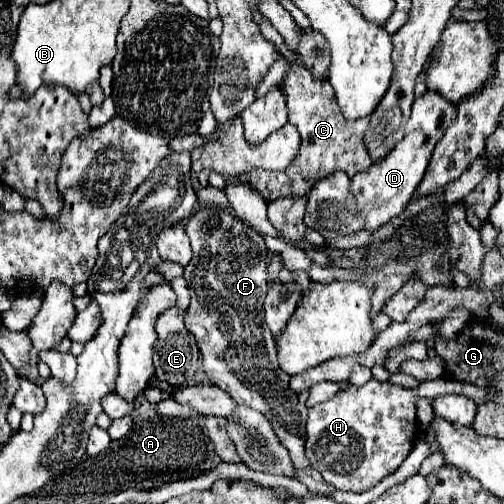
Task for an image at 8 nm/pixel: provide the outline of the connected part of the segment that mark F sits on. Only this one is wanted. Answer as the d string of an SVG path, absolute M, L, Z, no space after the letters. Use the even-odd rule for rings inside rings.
M202 206L186 222L192 260L184 268L184 278L192 300L184 320L202 352L210 382L226 390L238 404L246 404L268 418L276 436L290 452L296 478L304 482L308 490L316 494L332 492L334 488L322 480L304 456L308 406L300 402L298 392L290 388L290 376L278 364L276 342L264 322L264 298L268 290L268 250L264 238L234 212L220 206Z

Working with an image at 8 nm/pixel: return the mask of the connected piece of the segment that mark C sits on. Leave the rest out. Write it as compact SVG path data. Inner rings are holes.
M256 14L256 22L262 28L262 34L276 42L280 46L282 56L286 56L294 66L288 72L288 76L282 80L282 90L286 94L286 104L288 104L288 120L294 120L294 126L298 128L302 136L302 146L300 146L300 156L294 160L294 164L286 172L270 172L270 170L252 170L248 172L248 184L252 190L260 192L260 196L266 202L272 202L276 198L284 196L306 196L310 186L318 180L324 178L332 172L346 172L350 178L362 170L366 170L372 164L372 156L368 154L368 148L364 144L364 132L368 128L370 118L360 118L354 122L354 126L342 116L334 90L328 80L316 80L312 74L302 66L302 60L288 50L284 44L284 38L276 32L276 28L266 22L260 14Z

